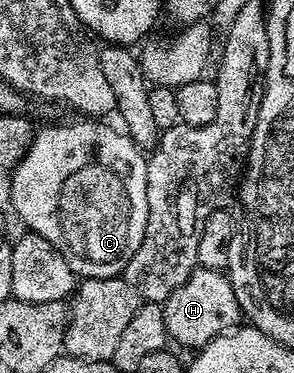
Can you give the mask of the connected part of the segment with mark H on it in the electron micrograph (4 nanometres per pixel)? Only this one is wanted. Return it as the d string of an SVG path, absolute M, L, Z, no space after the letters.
M197 266L192 276L162 304L166 317L168 338L177 348L204 347L214 337L223 335L225 331L233 330L241 322L242 312L238 305L238 297L234 297L232 282L229 281L224 271L215 271Z

